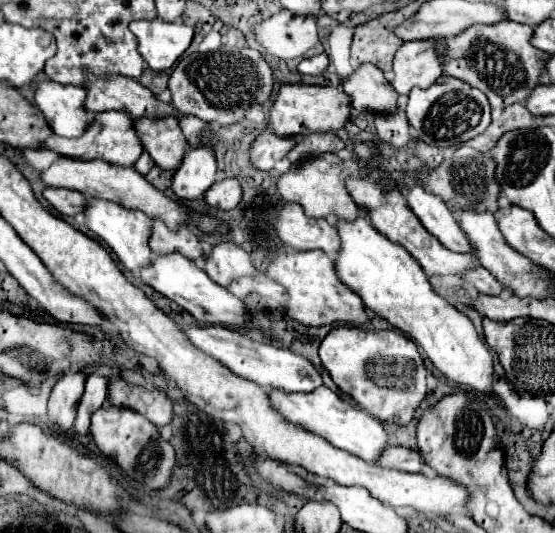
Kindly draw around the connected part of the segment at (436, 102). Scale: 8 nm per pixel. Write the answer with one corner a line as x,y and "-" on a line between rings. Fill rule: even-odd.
441,76
439,82
435,82
425,90
423,88
411,90
405,112
407,112
409,124
417,130
419,140
433,146
467,142
469,138
475,138
477,134
485,132
485,128
491,124
489,102
481,94
481,90
451,76

